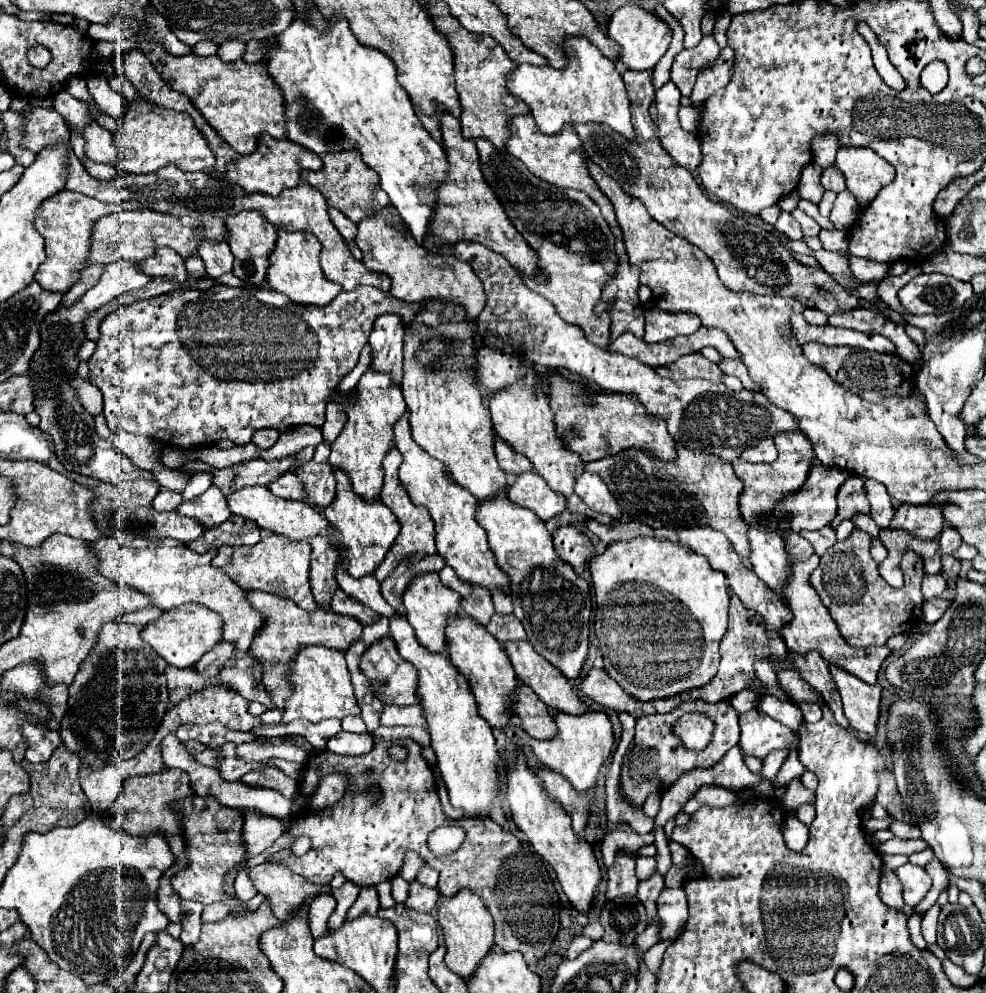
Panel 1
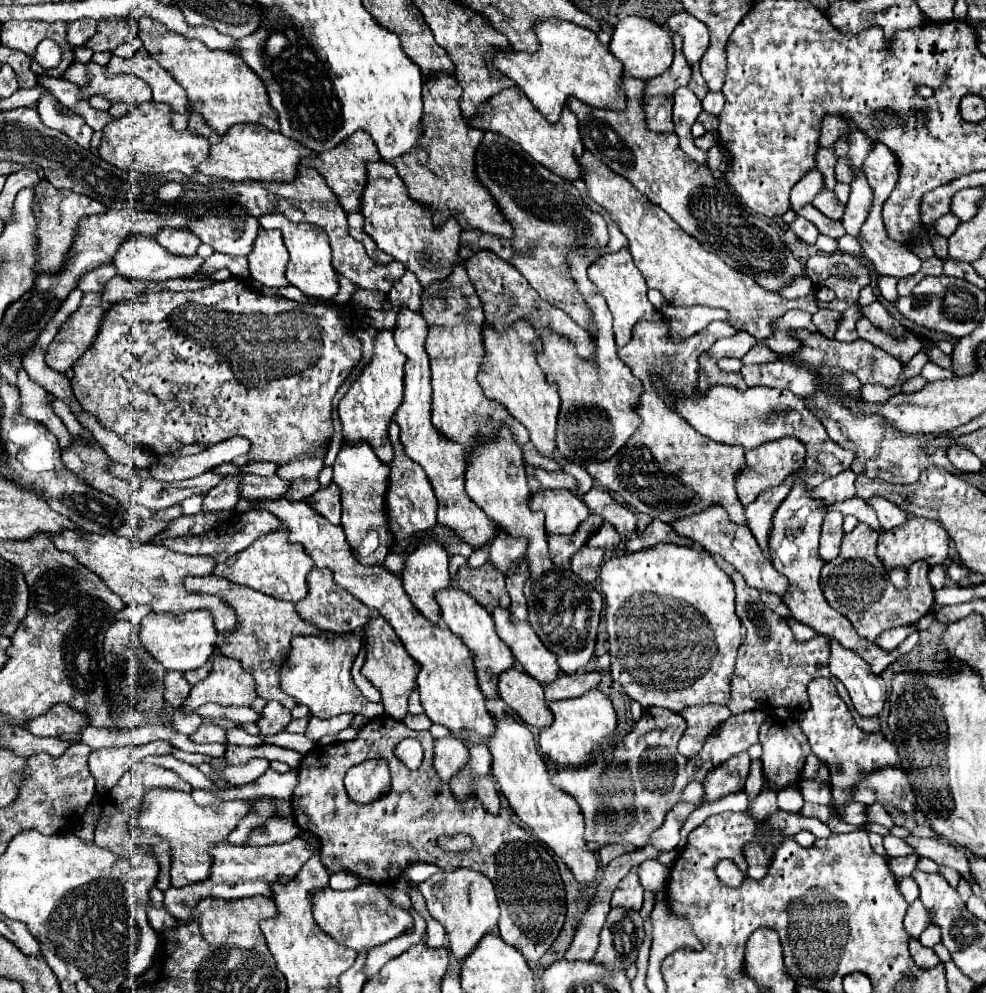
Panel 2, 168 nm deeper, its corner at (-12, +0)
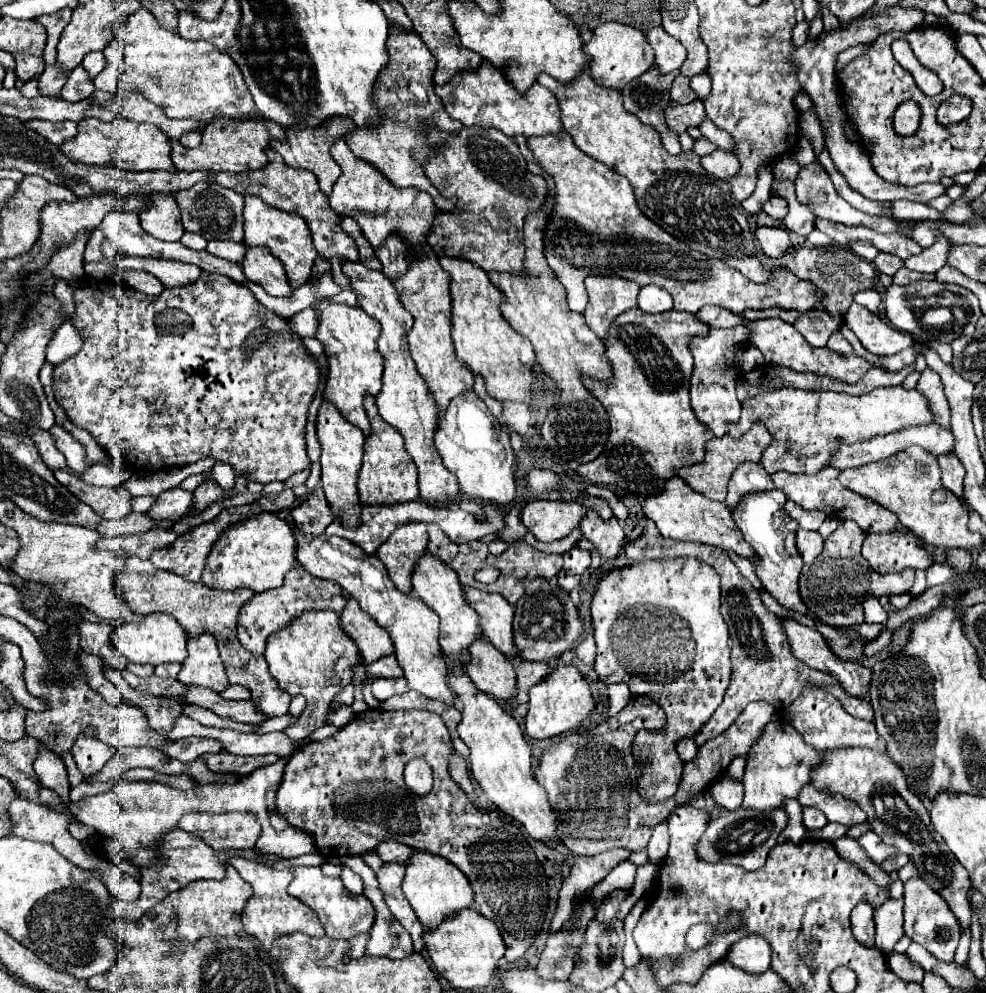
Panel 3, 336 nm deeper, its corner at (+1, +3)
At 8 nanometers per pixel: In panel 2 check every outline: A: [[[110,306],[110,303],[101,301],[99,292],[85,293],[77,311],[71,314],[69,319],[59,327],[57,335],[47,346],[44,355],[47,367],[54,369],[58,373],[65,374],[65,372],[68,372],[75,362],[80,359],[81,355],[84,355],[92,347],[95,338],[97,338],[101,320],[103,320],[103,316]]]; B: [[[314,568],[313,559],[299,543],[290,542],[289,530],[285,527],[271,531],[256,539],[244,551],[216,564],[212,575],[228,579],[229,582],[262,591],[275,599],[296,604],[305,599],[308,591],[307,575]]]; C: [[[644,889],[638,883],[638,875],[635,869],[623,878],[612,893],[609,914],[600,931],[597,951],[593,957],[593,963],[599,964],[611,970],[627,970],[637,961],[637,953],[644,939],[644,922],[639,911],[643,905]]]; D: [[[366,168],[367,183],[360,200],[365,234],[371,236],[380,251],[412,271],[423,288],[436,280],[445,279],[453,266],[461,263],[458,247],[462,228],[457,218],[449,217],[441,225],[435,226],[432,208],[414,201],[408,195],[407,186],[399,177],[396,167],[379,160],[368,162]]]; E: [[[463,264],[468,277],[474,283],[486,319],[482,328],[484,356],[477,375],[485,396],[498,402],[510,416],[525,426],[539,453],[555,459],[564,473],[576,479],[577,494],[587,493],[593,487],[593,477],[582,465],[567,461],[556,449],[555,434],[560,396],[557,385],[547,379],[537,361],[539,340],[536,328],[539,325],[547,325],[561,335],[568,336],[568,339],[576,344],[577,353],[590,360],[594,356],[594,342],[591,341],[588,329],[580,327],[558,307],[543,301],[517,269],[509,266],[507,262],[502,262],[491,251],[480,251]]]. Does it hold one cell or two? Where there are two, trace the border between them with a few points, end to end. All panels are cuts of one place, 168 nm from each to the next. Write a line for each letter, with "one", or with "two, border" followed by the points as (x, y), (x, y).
A: one
B: one
C: two, border (611, 907), (618, 905), (638, 912)
D: one
E: two, border (486, 321), (498, 329), (503, 329), (517, 318), (524, 317), (535, 328)

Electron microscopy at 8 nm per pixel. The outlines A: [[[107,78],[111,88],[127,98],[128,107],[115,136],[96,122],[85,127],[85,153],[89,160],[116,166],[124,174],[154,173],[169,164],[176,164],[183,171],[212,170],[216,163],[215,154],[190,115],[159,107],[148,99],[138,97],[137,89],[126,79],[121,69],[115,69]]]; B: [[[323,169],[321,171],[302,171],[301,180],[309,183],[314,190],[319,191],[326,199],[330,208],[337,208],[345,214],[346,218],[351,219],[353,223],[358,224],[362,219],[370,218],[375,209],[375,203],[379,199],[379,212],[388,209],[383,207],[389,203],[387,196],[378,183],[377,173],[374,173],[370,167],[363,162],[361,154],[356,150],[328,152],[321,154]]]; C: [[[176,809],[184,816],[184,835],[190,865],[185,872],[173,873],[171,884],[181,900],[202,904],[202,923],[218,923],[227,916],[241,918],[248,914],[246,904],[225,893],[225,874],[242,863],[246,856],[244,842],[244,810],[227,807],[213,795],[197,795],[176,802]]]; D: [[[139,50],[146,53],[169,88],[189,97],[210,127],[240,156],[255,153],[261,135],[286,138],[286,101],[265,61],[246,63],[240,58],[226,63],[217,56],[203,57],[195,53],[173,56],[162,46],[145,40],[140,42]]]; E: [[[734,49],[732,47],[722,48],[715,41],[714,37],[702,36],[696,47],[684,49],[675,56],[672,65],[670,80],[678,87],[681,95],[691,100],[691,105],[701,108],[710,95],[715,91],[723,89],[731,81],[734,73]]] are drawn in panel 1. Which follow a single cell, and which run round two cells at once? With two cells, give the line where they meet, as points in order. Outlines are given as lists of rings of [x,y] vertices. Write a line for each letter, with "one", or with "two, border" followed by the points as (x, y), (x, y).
A: two, border (114, 136), (114, 142), (121, 156), (116, 166)
B: one
C: two, border (203, 907), (210, 903), (220, 902), (226, 908), (229, 915)
D: one
E: two, border (722, 49), (717, 57), (699, 72), (690, 90), (689, 97)

